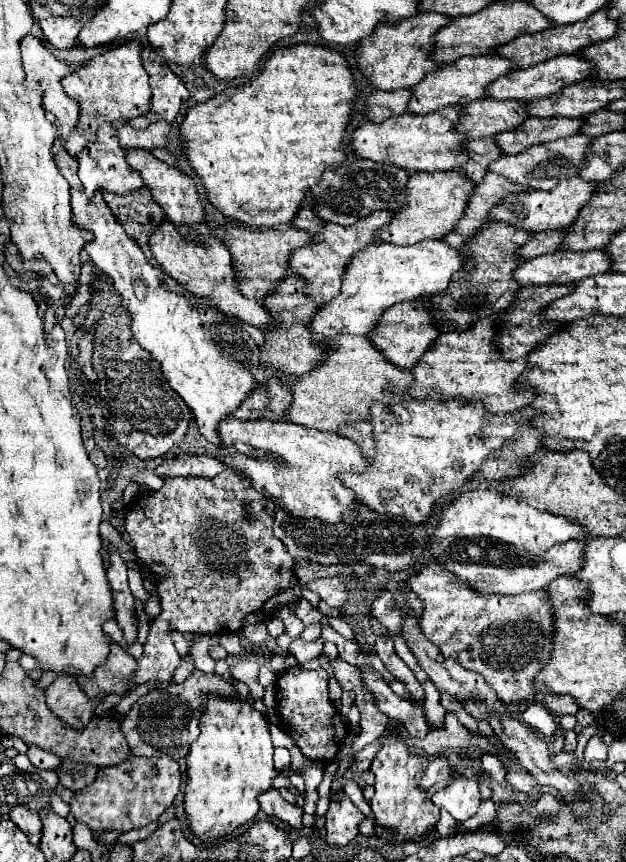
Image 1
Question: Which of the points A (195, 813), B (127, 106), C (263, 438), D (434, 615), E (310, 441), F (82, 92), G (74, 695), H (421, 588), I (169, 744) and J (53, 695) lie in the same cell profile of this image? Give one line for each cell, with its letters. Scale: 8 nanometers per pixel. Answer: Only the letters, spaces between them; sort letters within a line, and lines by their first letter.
A
B F
C E
D H
G J
I

